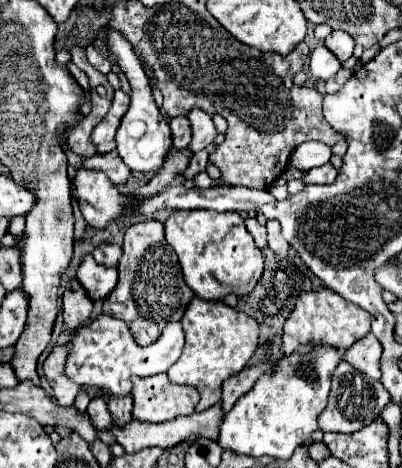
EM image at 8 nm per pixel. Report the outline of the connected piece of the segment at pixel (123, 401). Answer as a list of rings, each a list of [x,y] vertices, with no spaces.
[[[103,390],[103,394],[105,394],[107,406],[109,406],[109,412],[111,412],[113,420],[115,420],[119,426],[123,426],[123,424],[127,424],[127,422],[133,420],[133,416],[131,416],[131,408],[133,408],[133,398],[131,398],[131,394],[127,394],[125,398],[113,398],[115,394],[107,394],[107,390]]]

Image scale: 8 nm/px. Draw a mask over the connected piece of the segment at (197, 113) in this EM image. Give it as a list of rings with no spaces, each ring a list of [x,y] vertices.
[[[195,108],[195,110],[189,110],[187,120],[189,120],[191,130],[193,130],[193,140],[191,140],[189,148],[191,148],[193,152],[199,152],[199,150],[207,148],[207,146],[213,142],[213,138],[217,136],[213,118],[211,118],[207,112]]]

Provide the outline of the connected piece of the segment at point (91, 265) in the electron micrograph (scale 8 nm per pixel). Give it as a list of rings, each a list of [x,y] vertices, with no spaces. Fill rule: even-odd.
[[[89,254],[83,258],[77,270],[77,280],[87,290],[87,296],[91,300],[103,300],[117,284],[117,268],[103,268]]]

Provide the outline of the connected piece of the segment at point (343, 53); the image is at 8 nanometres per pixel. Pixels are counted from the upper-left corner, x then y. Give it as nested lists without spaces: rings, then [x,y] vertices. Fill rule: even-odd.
[[[331,32],[325,38],[325,46],[337,56],[339,62],[345,62],[345,60],[349,60],[353,56],[355,42],[347,32]]]

